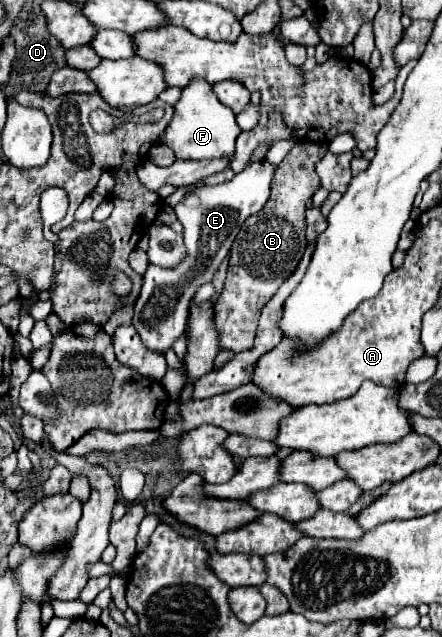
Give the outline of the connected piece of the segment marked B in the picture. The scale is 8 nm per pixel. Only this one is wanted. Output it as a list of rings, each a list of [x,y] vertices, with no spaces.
[[[298,142],[288,156],[282,160],[282,164],[278,166],[274,180],[272,180],[272,194],[270,200],[266,202],[266,208],[260,214],[250,216],[244,222],[244,228],[240,228],[232,250],[230,250],[230,266],[228,266],[228,276],[224,282],[224,288],[214,304],[214,322],[216,322],[216,330],[218,330],[218,340],[220,340],[220,350],[230,350],[234,354],[250,350],[254,344],[254,336],[256,336],[256,326],[258,326],[258,318],[262,308],[268,304],[268,300],[278,292],[278,288],[282,286],[282,282],[296,270],[296,264],[302,260],[304,252],[306,252],[306,218],[304,218],[304,210],[306,210],[306,200],[316,192],[316,188],[320,188],[320,178],[316,176],[316,162],[322,158],[328,151],[326,143],[314,142]]]

